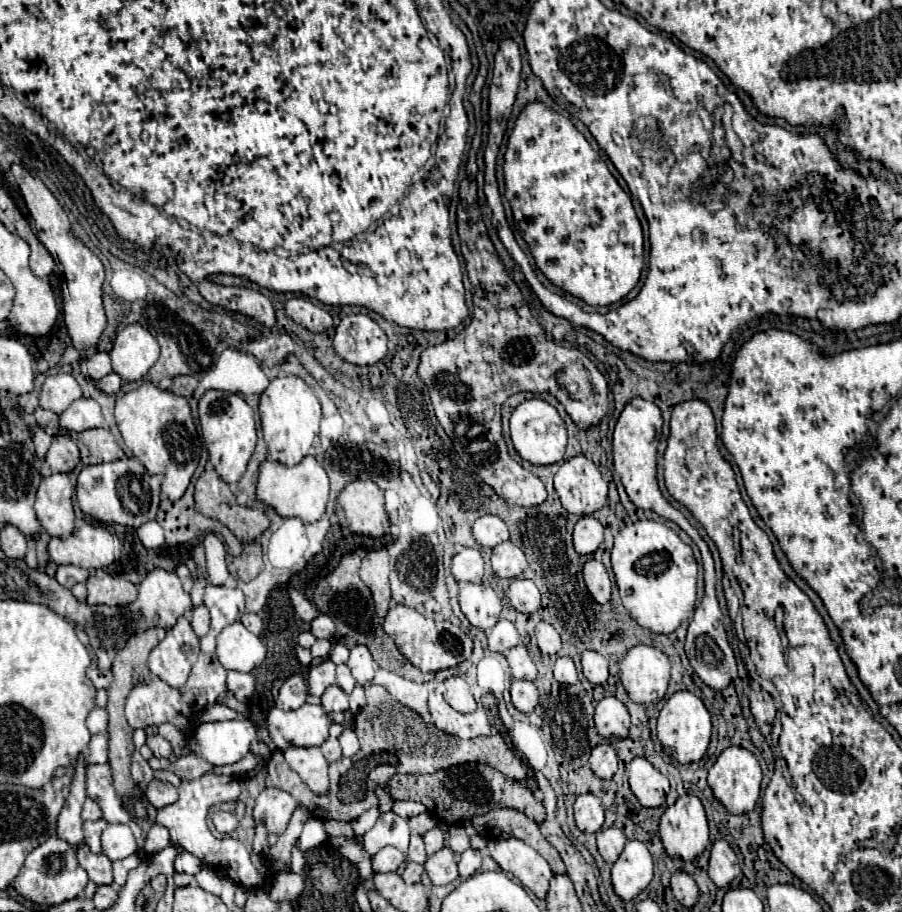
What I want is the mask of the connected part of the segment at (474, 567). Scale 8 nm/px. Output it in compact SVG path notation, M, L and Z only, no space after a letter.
M463 548L459 554L453 556L451 562L451 574L457 582L473 582L479 584L483 578L483 558L479 550L473 548Z

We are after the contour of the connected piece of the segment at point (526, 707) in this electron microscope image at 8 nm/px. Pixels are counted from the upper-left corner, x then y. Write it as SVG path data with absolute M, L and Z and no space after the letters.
M513 680L513 684L511 684L511 702L523 714L533 712L533 708L539 704L537 686L533 682L527 682L527 680Z

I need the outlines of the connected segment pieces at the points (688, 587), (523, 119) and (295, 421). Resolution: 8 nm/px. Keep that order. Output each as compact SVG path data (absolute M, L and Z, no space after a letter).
M637 520L621 528L611 550L611 566L621 602L639 626L655 634L671 634L693 612L697 562L693 550L669 526Z
M529 102L515 120L503 164L505 198L519 224L523 240L535 258L537 268L559 288L591 306L609 306L625 298L639 282L645 266L643 230L629 194L609 172L601 156L569 118L547 108L543 102Z
M297 376L273 378L267 390L261 394L259 414L269 458L285 466L299 464L309 454L313 440L319 434L319 422L321 422L321 404L313 396L311 388Z

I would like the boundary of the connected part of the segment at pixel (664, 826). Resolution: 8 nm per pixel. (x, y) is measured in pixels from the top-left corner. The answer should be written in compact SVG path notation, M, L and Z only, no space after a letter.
M681 796L659 820L659 838L667 856L683 862L695 860L709 844L709 826L697 796Z

